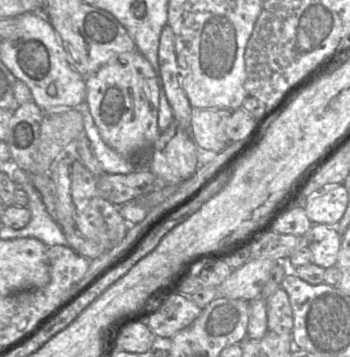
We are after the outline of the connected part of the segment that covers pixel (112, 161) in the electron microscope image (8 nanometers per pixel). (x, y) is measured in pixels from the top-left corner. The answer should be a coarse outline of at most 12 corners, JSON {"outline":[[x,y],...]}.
{"outline":[[87,103],[74,109],[83,117],[103,172],[120,175],[134,170],[134,158],[123,157],[104,143]]}

